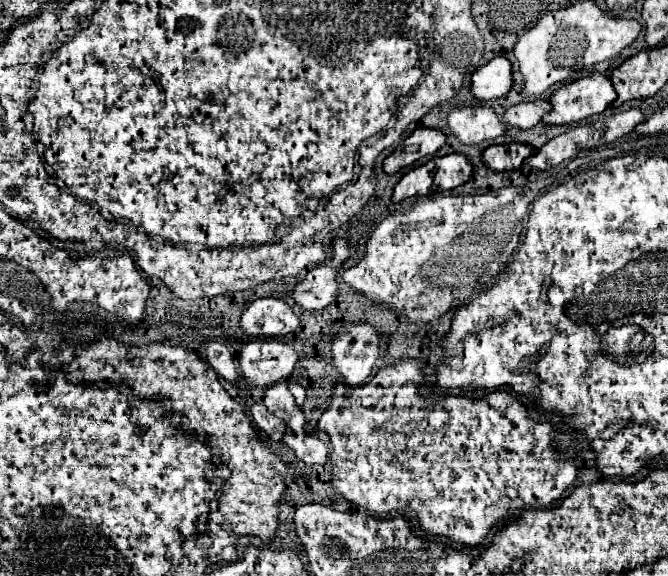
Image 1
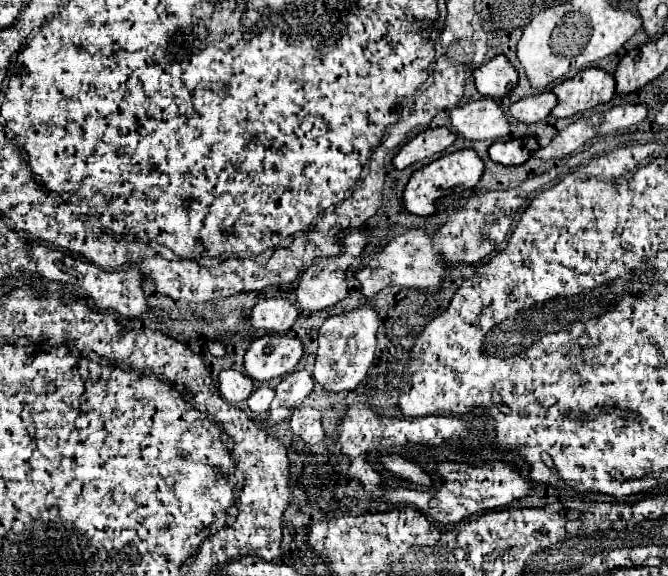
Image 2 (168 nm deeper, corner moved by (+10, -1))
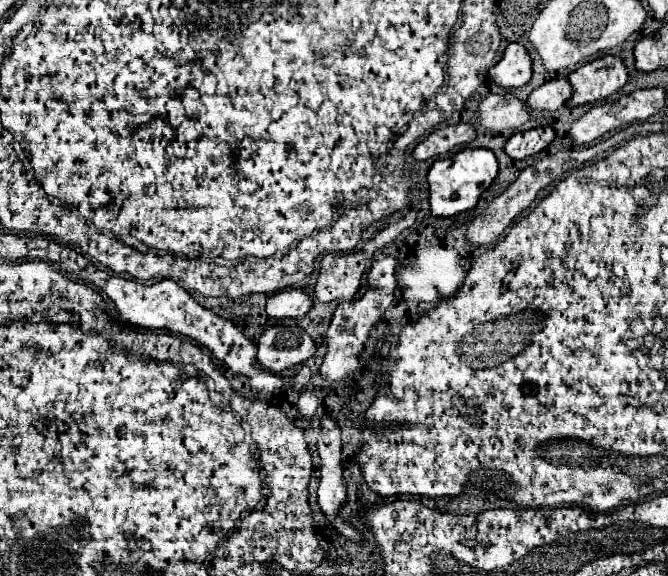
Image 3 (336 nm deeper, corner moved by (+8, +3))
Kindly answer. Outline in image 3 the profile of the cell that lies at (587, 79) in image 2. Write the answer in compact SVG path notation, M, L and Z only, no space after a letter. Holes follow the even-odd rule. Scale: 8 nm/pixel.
M602 56L574 70L568 80L574 88L568 106L592 104L618 92L628 82L628 68L618 56Z

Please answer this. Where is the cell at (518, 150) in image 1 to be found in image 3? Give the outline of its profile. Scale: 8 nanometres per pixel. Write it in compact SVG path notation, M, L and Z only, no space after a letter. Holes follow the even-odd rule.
M552 126L544 128L532 128L526 132L516 132L508 142L506 142L506 154L514 160L522 160L526 156L542 152L552 140L556 138L556 132Z

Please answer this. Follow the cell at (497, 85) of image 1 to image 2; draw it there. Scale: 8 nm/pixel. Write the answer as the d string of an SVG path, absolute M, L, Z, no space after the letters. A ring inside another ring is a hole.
M494 56L490 62L482 64L474 72L476 90L486 98L502 98L506 96L518 82L518 72L508 62L506 56Z

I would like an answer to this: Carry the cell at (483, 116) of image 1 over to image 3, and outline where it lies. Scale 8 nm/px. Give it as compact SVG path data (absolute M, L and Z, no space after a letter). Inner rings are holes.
M488 94L480 106L480 124L490 130L508 130L520 128L530 120L526 104L514 94Z

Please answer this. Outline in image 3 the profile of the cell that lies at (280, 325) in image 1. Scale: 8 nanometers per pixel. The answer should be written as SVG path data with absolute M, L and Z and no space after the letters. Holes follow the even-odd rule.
M298 288L280 290L274 296L270 296L266 304L268 316L274 318L300 318L310 308L312 308L312 298Z

